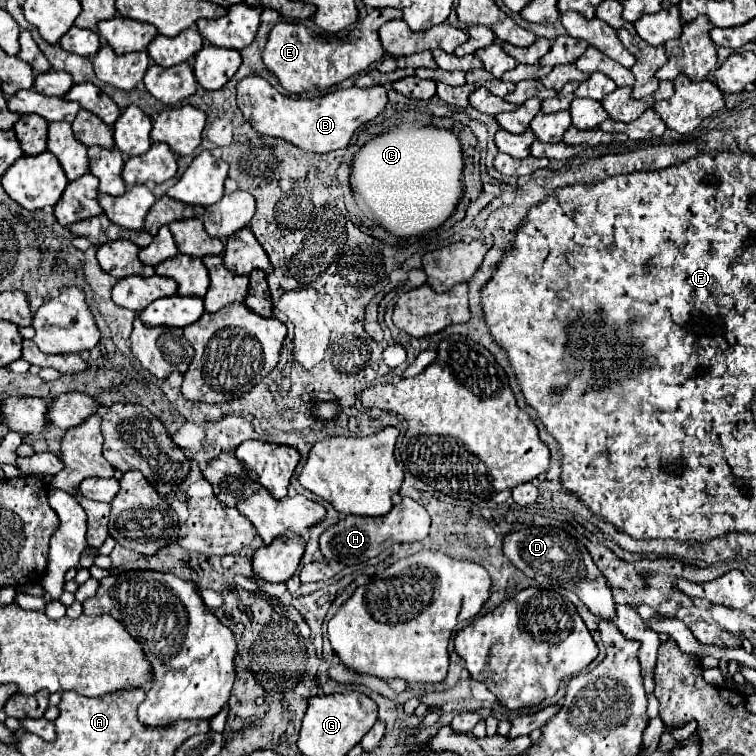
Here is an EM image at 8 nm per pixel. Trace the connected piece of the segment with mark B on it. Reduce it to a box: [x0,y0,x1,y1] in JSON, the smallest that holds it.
[237,77,387,153]

